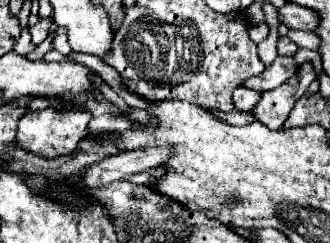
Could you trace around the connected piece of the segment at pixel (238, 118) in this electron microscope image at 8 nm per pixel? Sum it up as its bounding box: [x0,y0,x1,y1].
[210,111,254,125]

